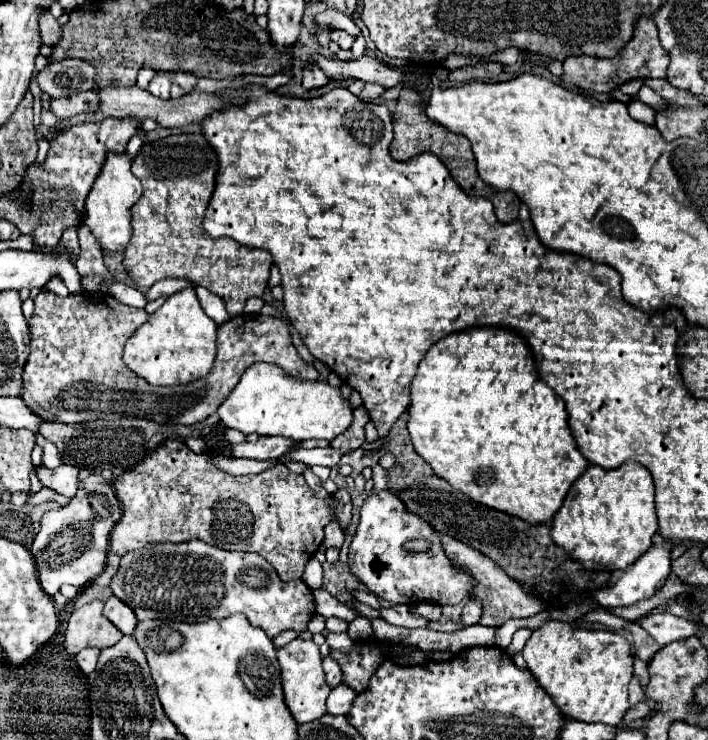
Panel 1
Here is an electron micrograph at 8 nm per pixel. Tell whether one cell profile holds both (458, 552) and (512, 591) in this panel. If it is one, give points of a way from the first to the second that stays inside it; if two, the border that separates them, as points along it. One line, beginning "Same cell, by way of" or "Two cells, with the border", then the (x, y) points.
Same cell, by way of (512, 590)

